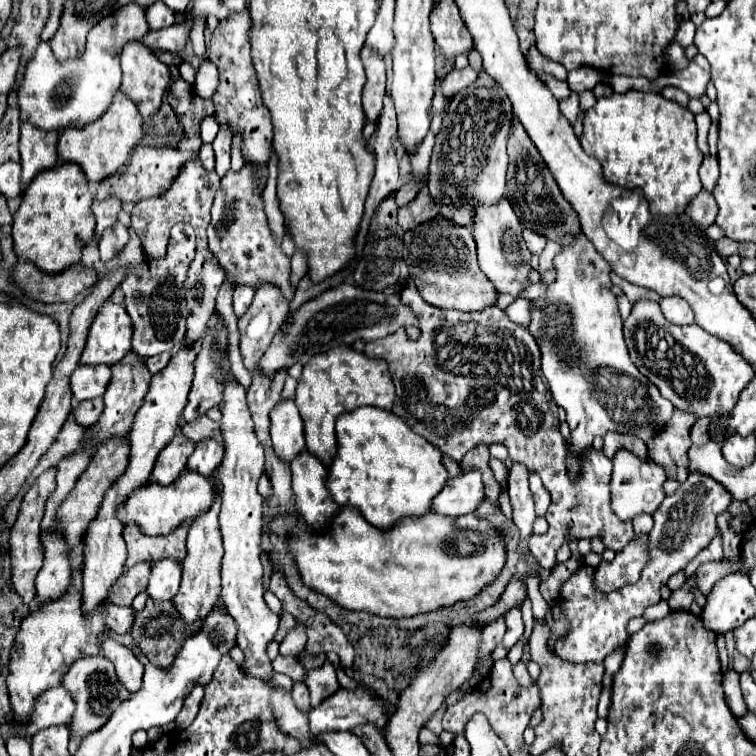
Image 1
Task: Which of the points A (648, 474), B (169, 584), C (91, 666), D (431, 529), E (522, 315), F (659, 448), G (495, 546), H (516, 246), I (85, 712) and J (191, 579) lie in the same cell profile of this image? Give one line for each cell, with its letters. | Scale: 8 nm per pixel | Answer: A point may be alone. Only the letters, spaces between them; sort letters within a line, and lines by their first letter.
A
B
C I
D G
E
F
H
J

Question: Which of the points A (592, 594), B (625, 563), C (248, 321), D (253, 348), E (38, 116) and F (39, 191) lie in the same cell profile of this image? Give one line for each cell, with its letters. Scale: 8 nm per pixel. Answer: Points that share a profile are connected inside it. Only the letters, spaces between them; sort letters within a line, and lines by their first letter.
A
B
C D
E
F

